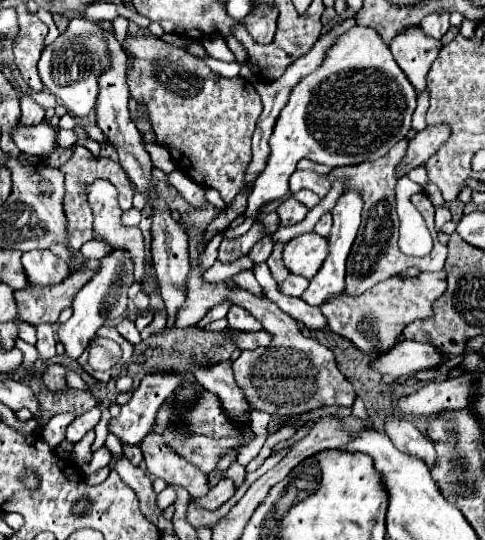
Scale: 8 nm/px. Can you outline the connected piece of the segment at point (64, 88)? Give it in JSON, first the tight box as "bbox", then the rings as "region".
{"bbox":[38,18,110,118],"region":[[[72,18],[68,30],[60,34],[50,46],[42,50],[38,72],[44,86],[66,106],[74,118],[84,118],[96,110],[98,98],[98,78],[110,68],[110,52],[106,44],[108,30],[100,22],[90,22],[88,18]]]}

